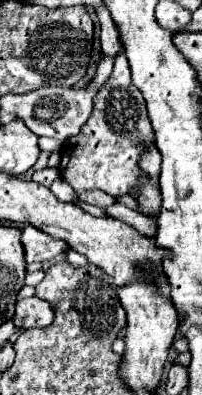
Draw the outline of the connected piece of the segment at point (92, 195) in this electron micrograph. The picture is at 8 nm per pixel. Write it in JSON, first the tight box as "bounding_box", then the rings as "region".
{"bounding_box":[78,190,115,208],"region":[[[88,190],[78,195],[79,199],[87,204],[105,208],[115,203],[113,196],[104,193],[101,190]]]}

